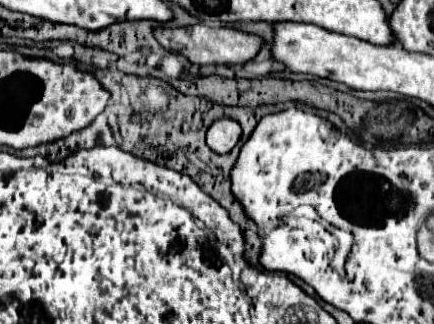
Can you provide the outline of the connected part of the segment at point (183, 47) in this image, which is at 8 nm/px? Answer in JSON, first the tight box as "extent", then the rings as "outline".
{"extent":[155,24,263,66],"outline":[[[195,24],[195,26],[187,26],[187,28],[163,28],[159,26],[155,30],[155,38],[159,40],[159,44],[163,44],[163,48],[167,48],[169,52],[177,52],[181,56],[185,56],[191,64],[197,66],[243,66],[247,62],[251,62],[261,46],[263,46],[263,38],[255,36],[255,34],[245,34],[241,30],[233,30],[233,28],[211,28],[205,24]]]}

